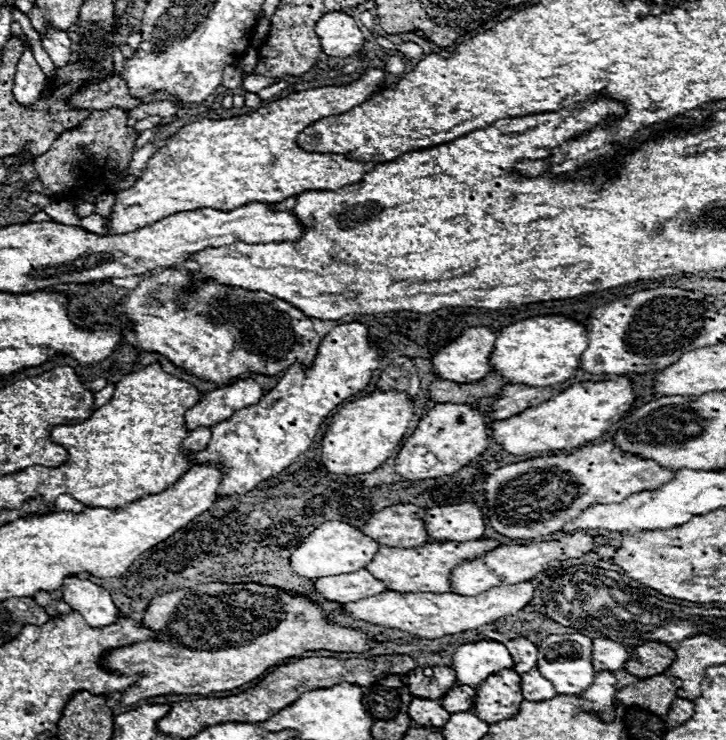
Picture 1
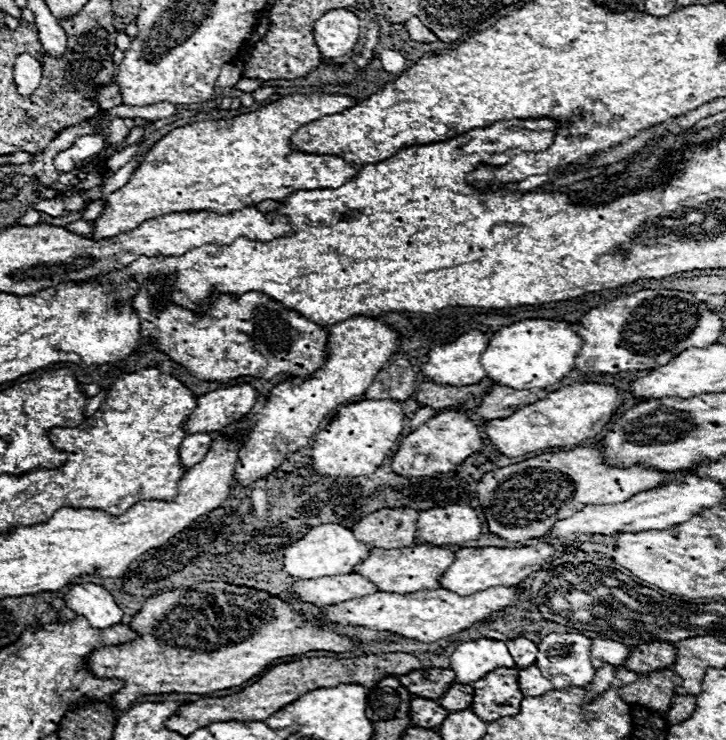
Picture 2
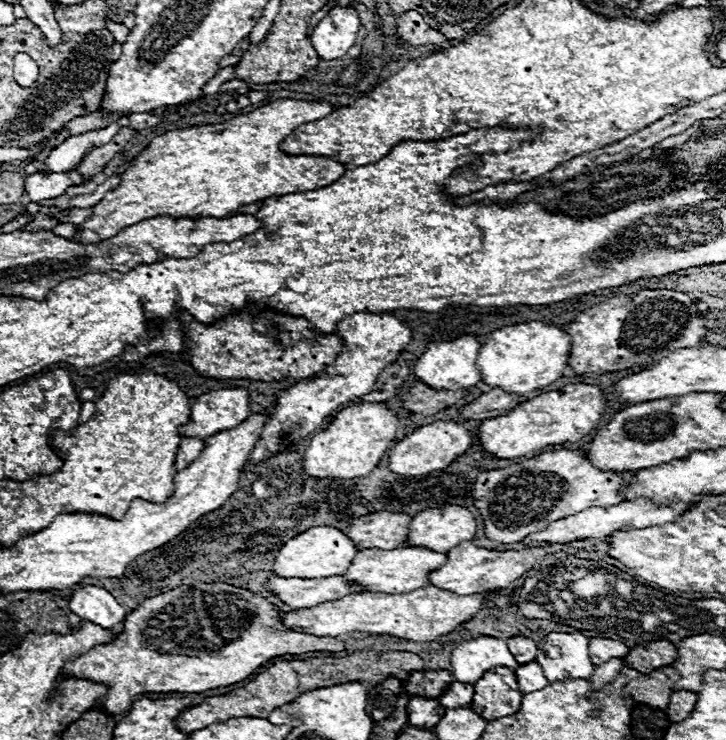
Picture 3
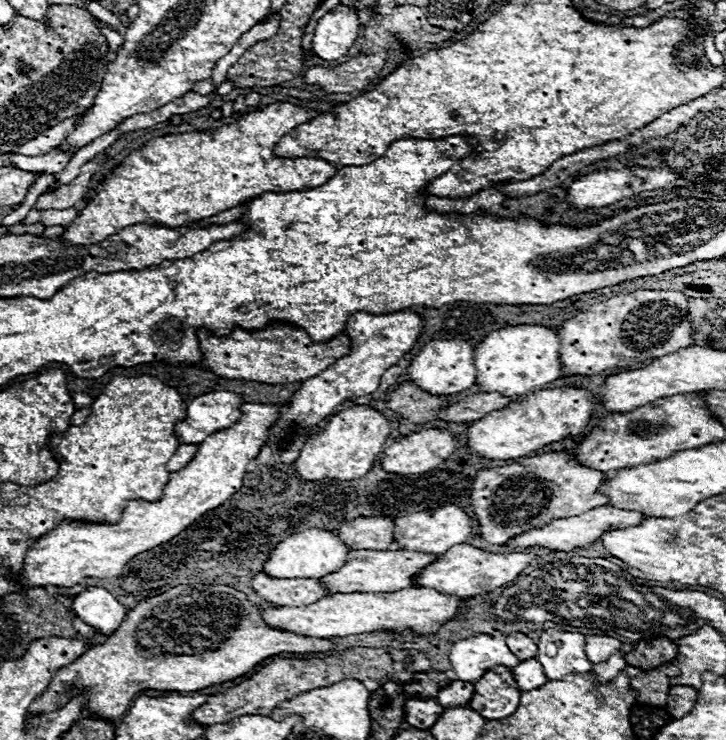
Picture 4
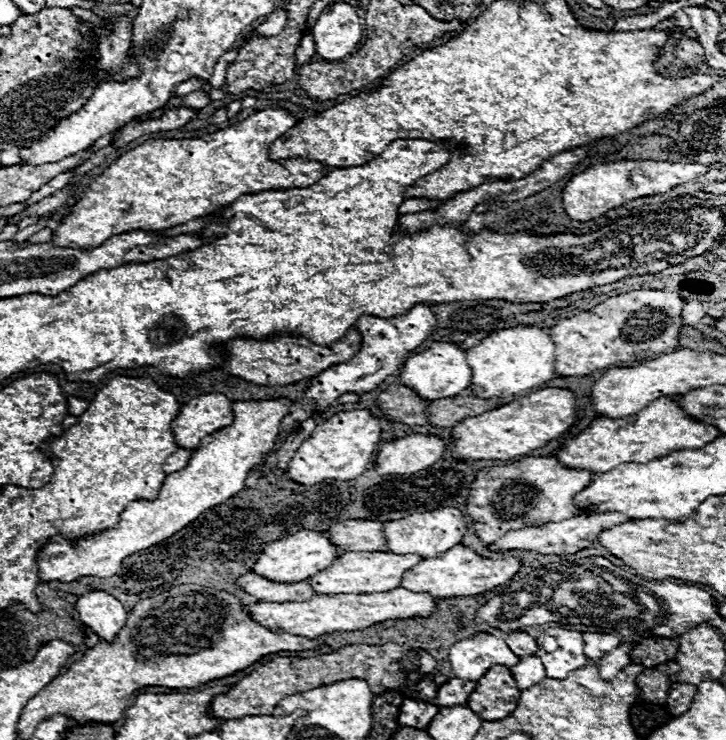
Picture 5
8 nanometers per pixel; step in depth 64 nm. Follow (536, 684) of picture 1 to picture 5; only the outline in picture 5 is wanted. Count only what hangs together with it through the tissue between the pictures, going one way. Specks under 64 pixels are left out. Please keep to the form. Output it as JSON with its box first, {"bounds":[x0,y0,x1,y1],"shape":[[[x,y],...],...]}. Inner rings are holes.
{"bounds":[512,656,546,690],"shape":[[[522,656],[520,662],[516,666],[512,666],[512,676],[514,676],[518,688],[526,690],[526,688],[534,686],[536,682],[540,682],[542,678],[546,678],[546,670],[538,656]]]}

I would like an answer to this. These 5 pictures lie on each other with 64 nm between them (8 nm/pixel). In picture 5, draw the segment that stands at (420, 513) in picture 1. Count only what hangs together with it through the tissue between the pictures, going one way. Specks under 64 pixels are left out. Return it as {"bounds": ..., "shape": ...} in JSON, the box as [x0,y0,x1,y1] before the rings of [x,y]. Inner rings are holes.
{"bounds":[324,520,384,552],"shape":[[[346,520],[332,524],[324,532],[340,552],[366,552],[384,550],[382,522],[372,520]]]}

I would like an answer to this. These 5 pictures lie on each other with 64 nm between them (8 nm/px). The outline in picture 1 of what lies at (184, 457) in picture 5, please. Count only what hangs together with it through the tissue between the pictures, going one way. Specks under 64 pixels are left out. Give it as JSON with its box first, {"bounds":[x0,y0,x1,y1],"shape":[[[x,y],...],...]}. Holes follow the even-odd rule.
{"bounds":[182,428,212,454],"shape":[[[196,428],[196,432],[190,432],[190,436],[182,444],[184,454],[186,454],[186,450],[190,454],[196,454],[196,452],[204,450],[208,446],[208,442],[210,442],[210,436],[212,436],[212,432],[208,428]]]}

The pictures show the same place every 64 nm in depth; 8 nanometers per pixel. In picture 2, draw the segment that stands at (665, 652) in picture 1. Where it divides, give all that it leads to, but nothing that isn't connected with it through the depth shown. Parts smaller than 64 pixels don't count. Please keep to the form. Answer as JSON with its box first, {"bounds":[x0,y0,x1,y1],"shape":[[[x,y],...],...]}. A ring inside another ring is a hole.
{"bounds":[622,642,676,674],"shape":[[[656,642],[636,646],[622,666],[636,674],[648,674],[668,668],[670,664],[674,664],[674,660],[676,660],[676,648],[668,642]]]}

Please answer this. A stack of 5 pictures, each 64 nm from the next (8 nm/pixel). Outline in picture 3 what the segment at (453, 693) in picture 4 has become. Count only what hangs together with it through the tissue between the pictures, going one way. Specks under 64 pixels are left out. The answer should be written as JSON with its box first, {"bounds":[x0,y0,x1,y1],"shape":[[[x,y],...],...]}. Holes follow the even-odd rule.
{"bounds":[438,682,474,708],"shape":[[[452,682],[444,694],[438,696],[440,704],[444,704],[444,708],[464,708],[470,706],[474,696],[474,686],[472,684],[460,684],[460,682]]]}

